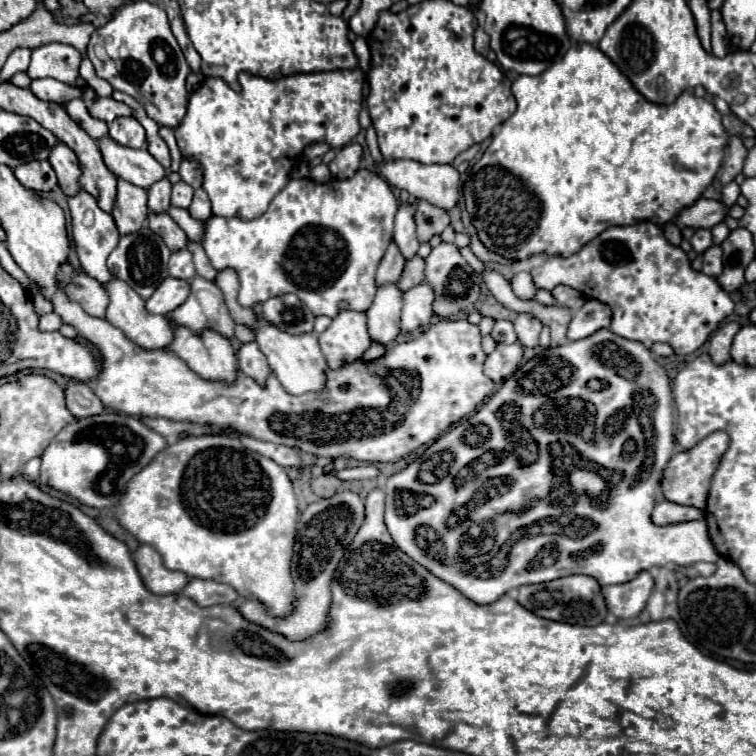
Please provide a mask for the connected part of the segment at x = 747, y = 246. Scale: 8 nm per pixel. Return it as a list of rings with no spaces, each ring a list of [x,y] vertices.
[[[737,227],[729,233],[725,243],[721,243],[723,249],[723,273],[717,277],[717,283],[723,291],[735,293],[745,285],[745,269],[755,259],[755,243],[753,235]]]

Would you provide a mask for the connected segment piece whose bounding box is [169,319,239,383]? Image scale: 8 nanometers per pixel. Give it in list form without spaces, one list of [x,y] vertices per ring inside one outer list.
[[[169,319],[169,325],[173,329],[173,341],[171,341],[171,351],[177,353],[181,359],[185,359],[185,363],[189,363],[189,367],[199,373],[203,379],[209,381],[227,381],[233,383],[235,375],[237,375],[237,357],[235,357],[235,349],[231,347],[229,339],[213,329],[203,329],[203,331],[193,331],[181,325],[175,325]]]

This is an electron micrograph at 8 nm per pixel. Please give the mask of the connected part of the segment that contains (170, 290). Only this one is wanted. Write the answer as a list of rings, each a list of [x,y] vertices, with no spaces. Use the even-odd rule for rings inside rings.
[[[167,277],[155,289],[155,293],[145,301],[147,311],[157,313],[157,315],[167,315],[173,309],[177,309],[181,303],[185,303],[189,293],[191,293],[191,283],[189,281]]]

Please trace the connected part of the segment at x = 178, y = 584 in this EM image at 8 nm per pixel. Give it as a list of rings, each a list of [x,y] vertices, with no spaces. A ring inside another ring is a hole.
[[[139,545],[139,549],[133,553],[133,559],[145,587],[157,595],[179,593],[189,581],[185,573],[163,567],[161,555],[149,545]]]

